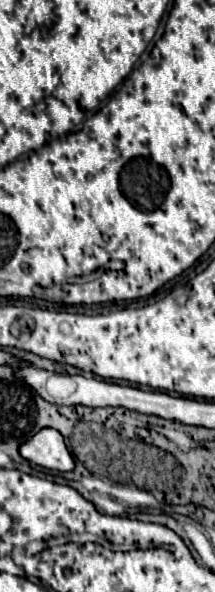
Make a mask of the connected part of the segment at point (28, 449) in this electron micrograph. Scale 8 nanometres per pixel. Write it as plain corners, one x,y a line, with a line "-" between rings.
44,428
42,432
34,434
26,444
20,446
20,454
28,462
48,470
58,470
58,472
74,470
74,458
70,456
60,432
52,428

